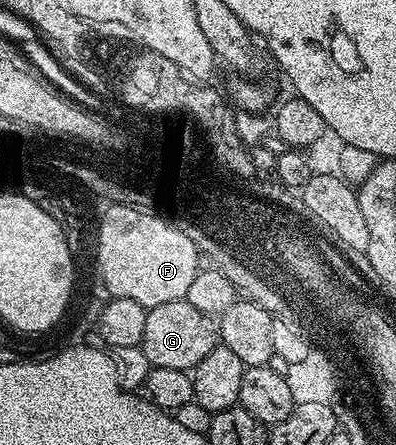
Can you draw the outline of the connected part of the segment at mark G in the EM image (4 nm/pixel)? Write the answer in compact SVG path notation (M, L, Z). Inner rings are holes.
M186 299L164 302L146 312L141 344L150 366L191 371L218 343L219 327L216 320L200 313Z

